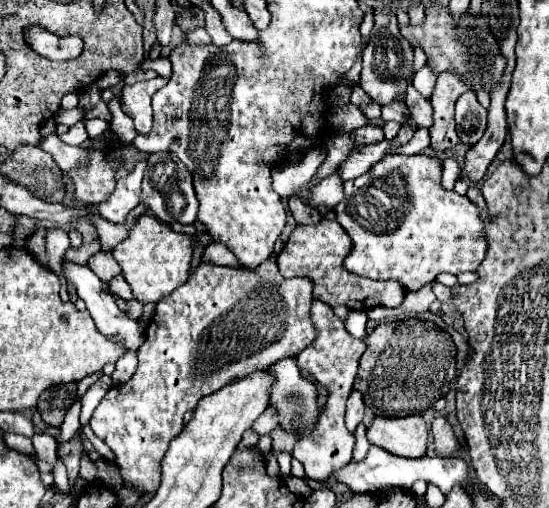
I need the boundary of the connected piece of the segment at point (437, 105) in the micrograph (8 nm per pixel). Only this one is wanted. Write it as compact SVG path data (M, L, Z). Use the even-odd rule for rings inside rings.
M452 72L440 74L436 78L436 86L430 98L430 104L434 108L434 126L430 128L432 150L440 152L454 148L458 144L456 124L454 124L454 102L466 90L468 86L464 86L464 82L458 80L458 76Z

